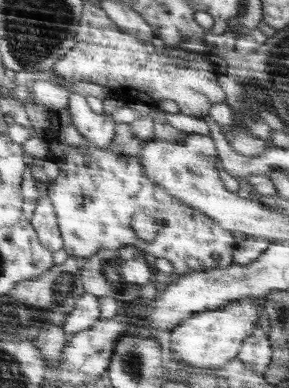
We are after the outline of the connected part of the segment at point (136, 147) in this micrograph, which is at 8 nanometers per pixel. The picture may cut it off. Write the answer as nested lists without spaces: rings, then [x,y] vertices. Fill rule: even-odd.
[[[69,107],[49,111],[50,127],[43,136],[50,151],[47,158],[56,162],[59,174],[48,186],[47,195],[56,212],[63,249],[69,256],[85,259],[103,249],[134,246],[146,255],[168,259],[174,266],[172,278],[225,268],[233,263],[234,233],[202,210],[192,209],[178,197],[172,197],[163,186],[147,177],[142,164],[142,151],[147,141],[134,136],[128,123],[118,121],[115,139],[109,145],[98,146],[76,128]],[[134,213],[145,213],[154,219],[158,232],[153,241],[136,237],[132,230]]]

